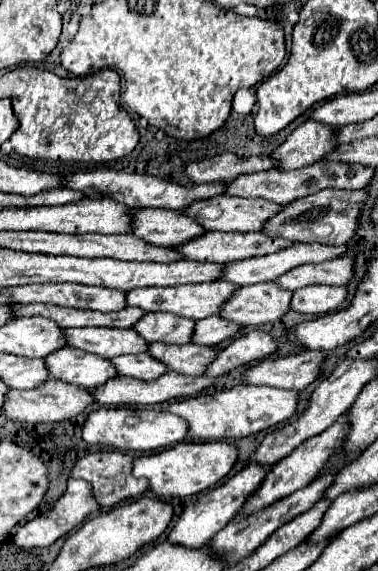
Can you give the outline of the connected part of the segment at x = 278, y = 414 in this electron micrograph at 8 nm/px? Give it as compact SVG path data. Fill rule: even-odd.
M236 385L228 391L220 391L216 395L206 397L188 397L184 401L168 405L168 411L182 417L188 423L188 437L198 441L222 441L222 439L238 439L248 437L252 433L274 427L286 419L290 419L298 405L298 393L274 387L252 387L252 385Z

